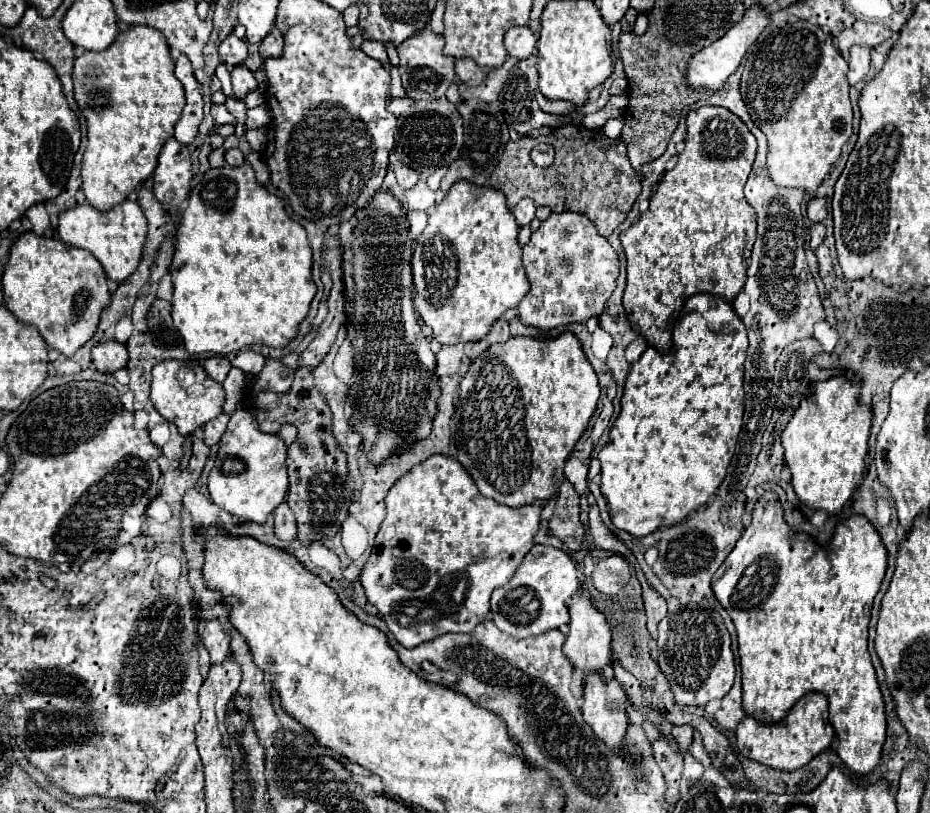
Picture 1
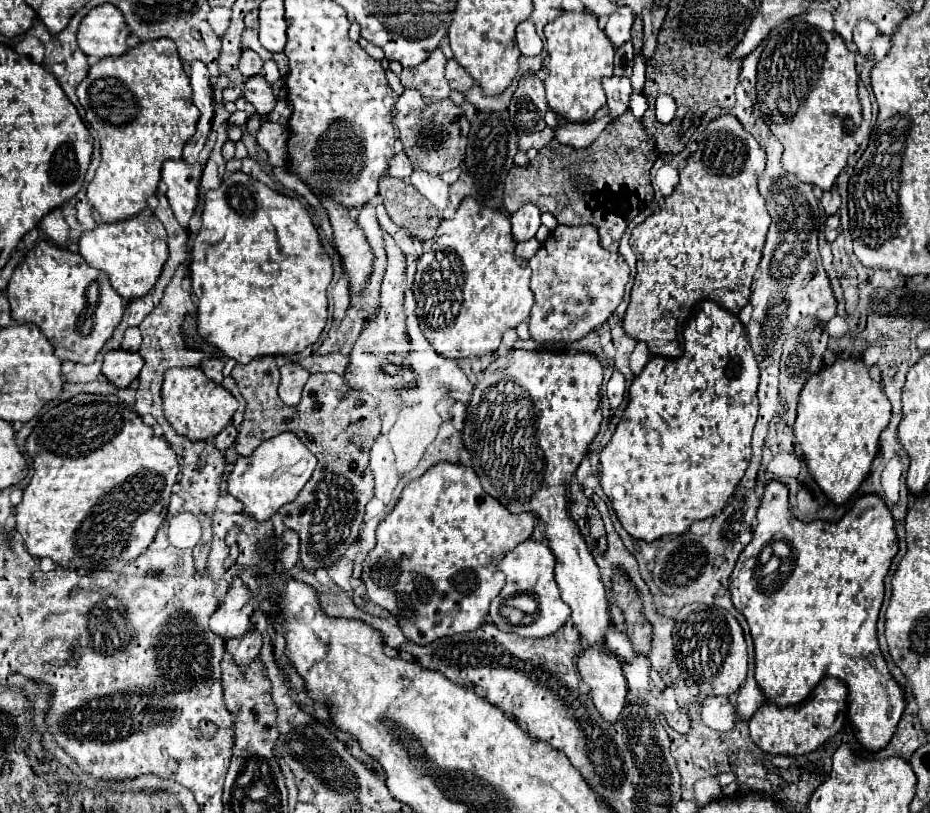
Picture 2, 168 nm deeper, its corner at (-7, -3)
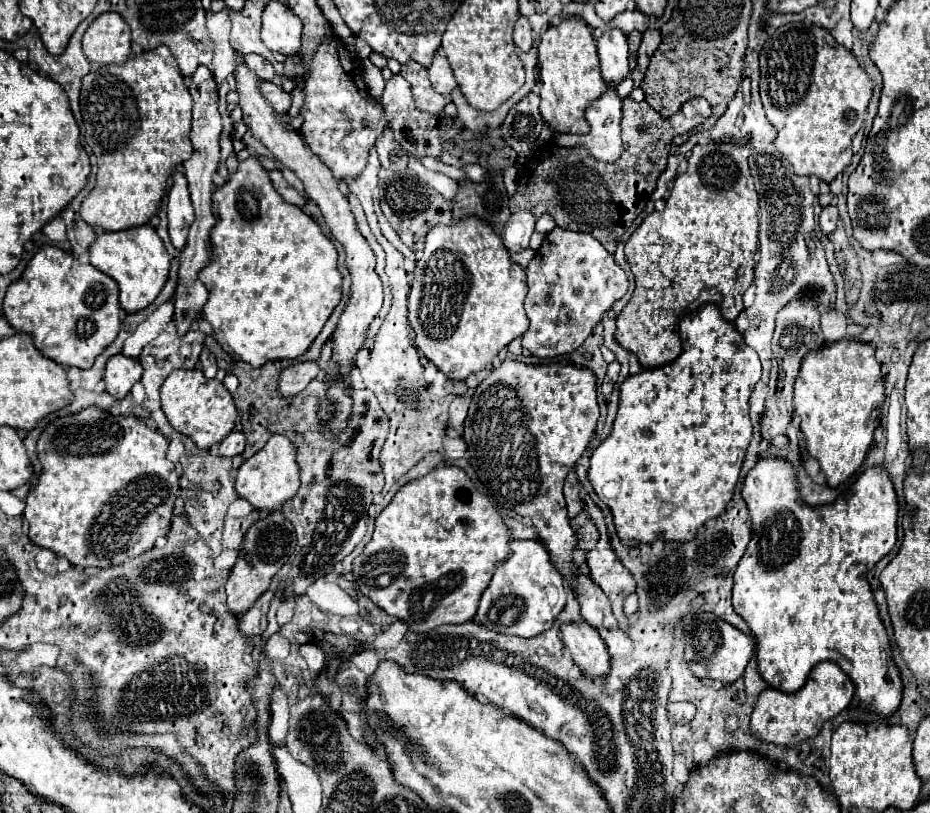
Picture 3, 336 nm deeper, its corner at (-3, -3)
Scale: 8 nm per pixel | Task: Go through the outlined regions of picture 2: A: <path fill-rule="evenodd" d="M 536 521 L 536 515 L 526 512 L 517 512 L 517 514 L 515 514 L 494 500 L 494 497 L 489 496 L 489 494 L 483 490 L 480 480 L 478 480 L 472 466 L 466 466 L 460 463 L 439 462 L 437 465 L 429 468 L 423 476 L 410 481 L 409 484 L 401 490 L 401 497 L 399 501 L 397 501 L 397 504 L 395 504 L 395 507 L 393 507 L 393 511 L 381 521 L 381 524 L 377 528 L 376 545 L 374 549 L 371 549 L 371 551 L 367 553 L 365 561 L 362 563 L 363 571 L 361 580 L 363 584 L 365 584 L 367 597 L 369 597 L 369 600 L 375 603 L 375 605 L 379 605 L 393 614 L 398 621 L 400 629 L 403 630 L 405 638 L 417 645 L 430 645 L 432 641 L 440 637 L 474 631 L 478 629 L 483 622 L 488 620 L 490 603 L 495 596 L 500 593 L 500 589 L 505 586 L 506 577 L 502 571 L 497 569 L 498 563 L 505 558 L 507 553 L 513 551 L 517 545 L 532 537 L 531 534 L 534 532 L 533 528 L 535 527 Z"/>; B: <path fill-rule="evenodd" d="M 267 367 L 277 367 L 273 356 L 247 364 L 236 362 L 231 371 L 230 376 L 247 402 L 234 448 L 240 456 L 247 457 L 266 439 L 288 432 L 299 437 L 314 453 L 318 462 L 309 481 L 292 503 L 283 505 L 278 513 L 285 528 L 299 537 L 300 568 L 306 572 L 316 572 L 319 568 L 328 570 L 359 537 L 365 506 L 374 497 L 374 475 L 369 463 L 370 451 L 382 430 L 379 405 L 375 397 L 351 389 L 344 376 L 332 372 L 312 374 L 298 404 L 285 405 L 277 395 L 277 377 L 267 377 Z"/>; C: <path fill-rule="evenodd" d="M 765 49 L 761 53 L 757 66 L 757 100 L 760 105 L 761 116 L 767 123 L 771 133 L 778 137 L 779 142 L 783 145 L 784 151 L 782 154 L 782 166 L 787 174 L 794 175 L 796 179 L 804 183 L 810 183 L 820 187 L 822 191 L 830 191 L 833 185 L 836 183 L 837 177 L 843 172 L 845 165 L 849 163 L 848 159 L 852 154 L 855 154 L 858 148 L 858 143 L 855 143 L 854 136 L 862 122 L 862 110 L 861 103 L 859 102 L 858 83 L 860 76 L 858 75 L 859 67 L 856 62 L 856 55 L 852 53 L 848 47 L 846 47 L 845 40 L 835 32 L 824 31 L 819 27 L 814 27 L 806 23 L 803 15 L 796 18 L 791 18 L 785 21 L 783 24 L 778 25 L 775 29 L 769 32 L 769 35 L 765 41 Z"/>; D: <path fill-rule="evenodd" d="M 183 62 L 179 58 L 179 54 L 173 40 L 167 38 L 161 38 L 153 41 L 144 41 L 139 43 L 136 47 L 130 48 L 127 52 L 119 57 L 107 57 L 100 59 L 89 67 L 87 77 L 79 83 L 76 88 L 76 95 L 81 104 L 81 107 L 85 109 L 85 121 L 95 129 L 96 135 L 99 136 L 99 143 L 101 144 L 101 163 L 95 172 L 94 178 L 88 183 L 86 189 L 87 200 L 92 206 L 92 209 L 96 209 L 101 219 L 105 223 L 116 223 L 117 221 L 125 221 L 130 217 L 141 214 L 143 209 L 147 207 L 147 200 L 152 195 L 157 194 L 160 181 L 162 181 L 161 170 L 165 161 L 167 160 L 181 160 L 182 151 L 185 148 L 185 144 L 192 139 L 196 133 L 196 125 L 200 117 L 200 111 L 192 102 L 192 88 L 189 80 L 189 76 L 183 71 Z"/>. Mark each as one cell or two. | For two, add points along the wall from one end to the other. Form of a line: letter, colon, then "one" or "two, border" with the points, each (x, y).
A: one
B: one
C: one
D: one

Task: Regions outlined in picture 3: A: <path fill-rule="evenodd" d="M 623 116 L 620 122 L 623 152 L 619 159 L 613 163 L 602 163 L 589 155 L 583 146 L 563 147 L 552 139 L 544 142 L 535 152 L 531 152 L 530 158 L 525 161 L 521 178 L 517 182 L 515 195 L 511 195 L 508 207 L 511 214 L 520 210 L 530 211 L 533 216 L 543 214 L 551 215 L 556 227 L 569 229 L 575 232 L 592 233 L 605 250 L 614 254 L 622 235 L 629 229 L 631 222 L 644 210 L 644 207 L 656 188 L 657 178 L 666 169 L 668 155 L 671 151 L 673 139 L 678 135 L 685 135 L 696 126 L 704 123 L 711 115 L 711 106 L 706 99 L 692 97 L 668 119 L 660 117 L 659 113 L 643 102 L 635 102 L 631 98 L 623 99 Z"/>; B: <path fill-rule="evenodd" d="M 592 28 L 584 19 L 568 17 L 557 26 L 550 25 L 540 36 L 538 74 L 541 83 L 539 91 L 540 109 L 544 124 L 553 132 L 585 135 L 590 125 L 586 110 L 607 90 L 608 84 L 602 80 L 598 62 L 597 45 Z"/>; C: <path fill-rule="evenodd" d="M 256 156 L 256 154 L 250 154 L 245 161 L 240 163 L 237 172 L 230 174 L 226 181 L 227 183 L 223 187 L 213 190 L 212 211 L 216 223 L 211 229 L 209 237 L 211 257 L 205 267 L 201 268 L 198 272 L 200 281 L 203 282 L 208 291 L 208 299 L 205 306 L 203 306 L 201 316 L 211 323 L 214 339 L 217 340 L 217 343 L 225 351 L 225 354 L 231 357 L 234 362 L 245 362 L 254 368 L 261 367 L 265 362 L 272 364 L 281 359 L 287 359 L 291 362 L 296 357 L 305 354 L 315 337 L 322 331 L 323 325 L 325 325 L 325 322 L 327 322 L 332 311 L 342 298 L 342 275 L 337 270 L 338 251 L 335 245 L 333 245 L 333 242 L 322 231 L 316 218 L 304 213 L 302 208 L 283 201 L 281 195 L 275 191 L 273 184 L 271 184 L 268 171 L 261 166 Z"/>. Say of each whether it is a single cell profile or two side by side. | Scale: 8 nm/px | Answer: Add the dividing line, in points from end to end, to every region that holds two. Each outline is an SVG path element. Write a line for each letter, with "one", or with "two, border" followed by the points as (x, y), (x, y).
A: one
B: one
C: one

